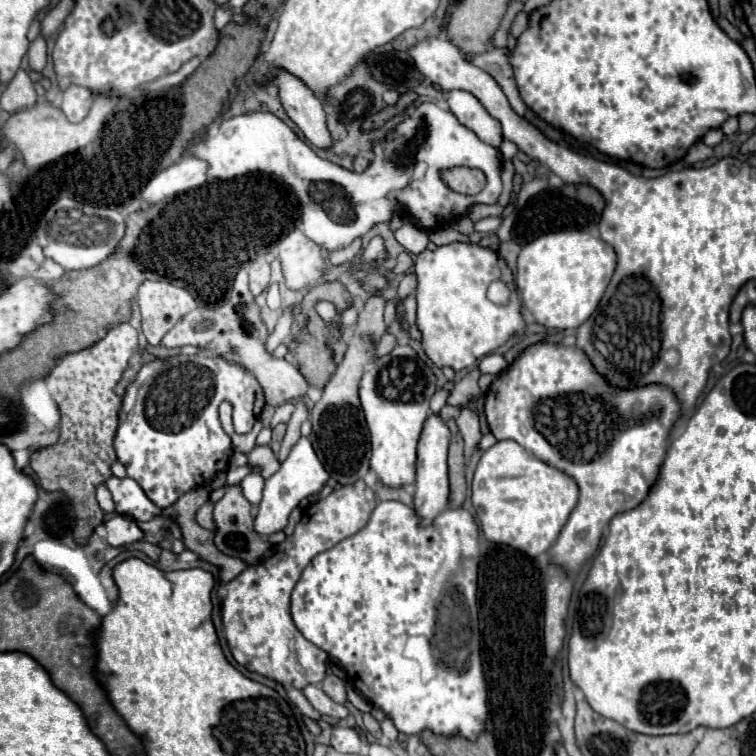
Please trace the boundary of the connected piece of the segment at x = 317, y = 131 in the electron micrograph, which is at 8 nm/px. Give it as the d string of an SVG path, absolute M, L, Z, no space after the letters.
M284 71L278 73L276 85L288 117L298 125L304 137L318 149L330 149L334 141L326 125L326 113L320 99L316 99L300 79Z

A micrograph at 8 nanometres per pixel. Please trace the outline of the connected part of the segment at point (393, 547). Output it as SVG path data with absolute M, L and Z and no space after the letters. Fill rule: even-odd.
M398 501L378 503L378 507L374 509L368 525L362 531L358 531L354 537L348 537L348 539L340 541L336 547L316 555L308 563L308 567L304 569L298 585L292 591L292 619L294 619L294 625L298 627L298 631L310 643L324 649L332 659L336 659L342 665L348 683L356 691L360 691L374 707L386 711L386 715L392 719L392 723L396 725L396 729L400 733L416 735L416 733L422 733L424 729L430 729L430 731L440 733L440 735L460 733L466 739L476 739L476 735L484 729L484 721L486 721L486 687L484 687L484 675L482 675L480 631L478 631L478 609L476 609L478 559L480 559L478 525L466 509L462 509L462 507L446 509L432 521L430 527L420 527L414 509L410 509L410 507L406 507ZM412 635L424 635L422 643L418 639L412 639ZM468 651L472 651L472 657L468 657L466 667L464 667L464 655L468 655ZM452 667L464 667L464 669L456 671Z

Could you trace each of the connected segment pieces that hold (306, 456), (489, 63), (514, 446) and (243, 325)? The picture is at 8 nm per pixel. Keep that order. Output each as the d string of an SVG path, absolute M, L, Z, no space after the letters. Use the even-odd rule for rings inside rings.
M302 437L290 451L288 459L280 465L280 469L270 477L266 479L266 485L264 485L264 497L258 505L258 513L256 513L256 519L254 519L254 529L268 537L272 533L278 533L286 527L288 523L288 515L298 507L298 503L314 493L318 493L324 483L328 481L328 473L326 469L322 467L320 459L316 457L310 441L306 437Z
M494 47L490 51L490 57L488 55L474 55L474 57L468 57L472 65L484 69L486 73L490 73L498 85L502 87L502 91L506 93L512 109L518 113L518 115L524 115L526 113L526 103L522 101L520 97L520 91L516 87L516 79L514 79L514 73L512 73L512 65L510 65L510 57L508 57L508 49L500 49L500 47Z
M498 441L488 451L484 451L478 461L478 467L472 479L472 503L488 541L504 543L524 551L530 557L538 557L554 545L560 529L568 521L568 515L576 507L578 485L568 473L540 461L536 455L520 447L516 441Z
M238 273L236 281L232 281L234 287L228 289L228 293L234 293L230 299L224 301L212 301L212 305L198 305L194 311L190 311L180 323L176 323L166 337L162 339L164 347L182 347L182 345L196 345L202 349L210 349L214 355L224 355L230 361L238 361L246 367L248 373L252 373L266 395L266 403L272 407L278 407L282 403L288 403L292 399L300 399L308 393L310 383L304 379L304 375L294 367L292 363L284 359L272 359L272 355L266 353L266 327L258 317L258 305L254 303L254 297L248 291L246 275ZM212 319L214 327L208 331L198 331L198 321Z

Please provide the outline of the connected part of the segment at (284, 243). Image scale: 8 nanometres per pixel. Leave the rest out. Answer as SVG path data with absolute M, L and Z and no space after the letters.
M298 229L280 239L280 263L286 285L292 289L314 285L326 271L322 249L306 239Z

